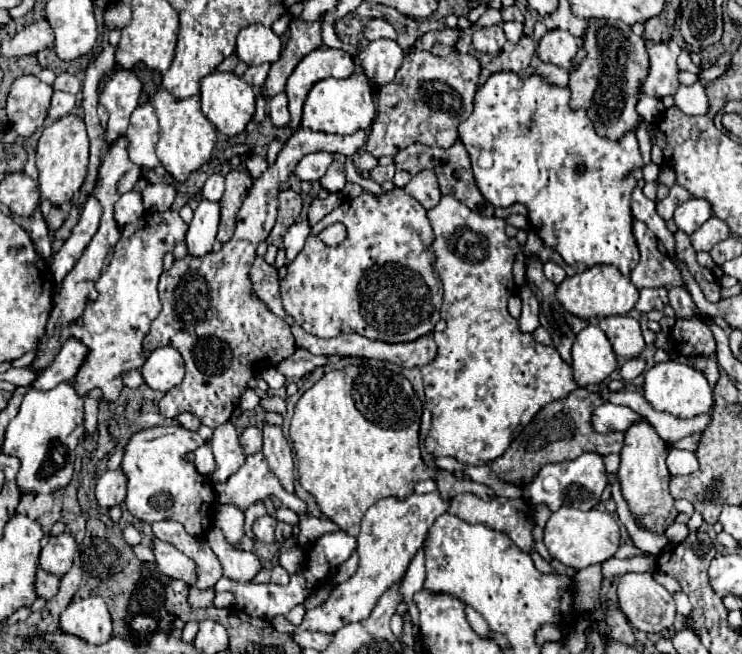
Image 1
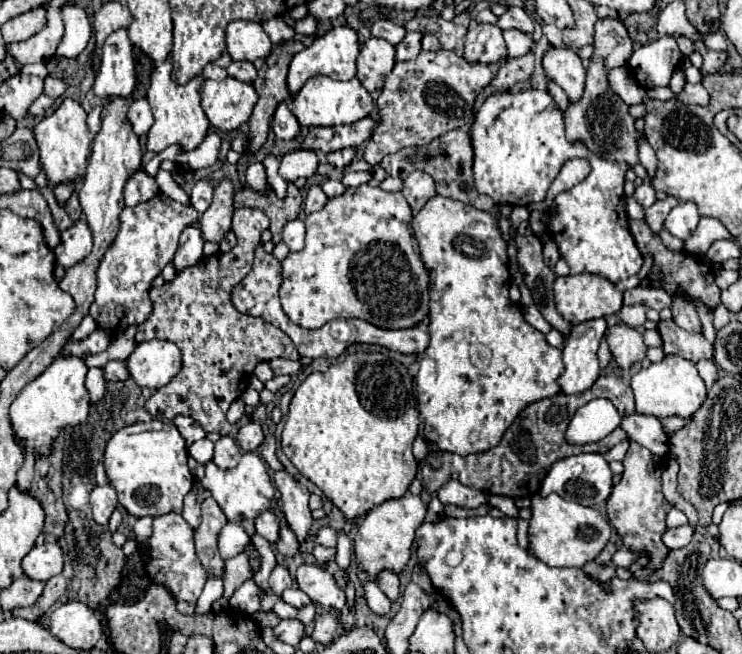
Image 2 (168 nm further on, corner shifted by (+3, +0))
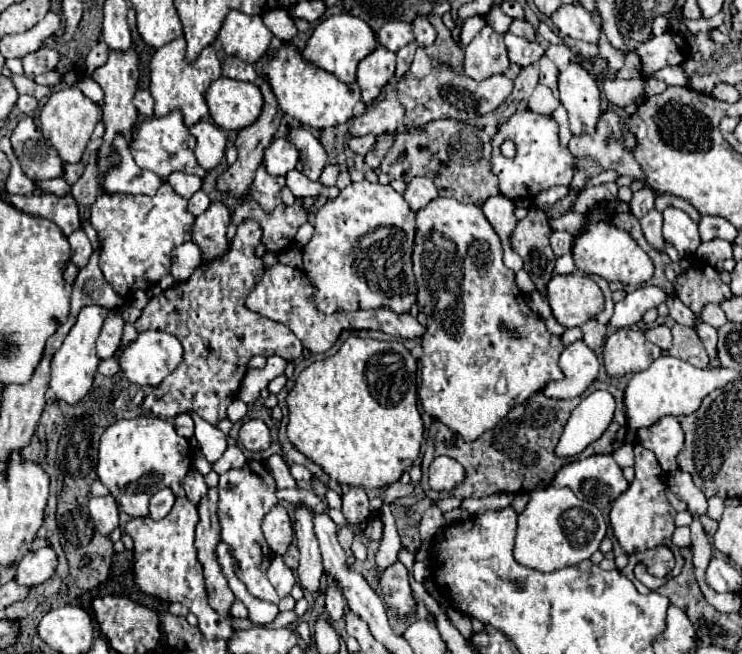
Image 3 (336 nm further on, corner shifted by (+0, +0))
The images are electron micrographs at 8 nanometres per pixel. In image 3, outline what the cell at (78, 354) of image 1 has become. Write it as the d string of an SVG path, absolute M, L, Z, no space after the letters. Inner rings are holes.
M111 311L107 315L101 335L97 339L97 357L99 359L109 359L115 355L115 351L119 349L121 337L123 337L123 325L125 325L125 321L121 319L119 313Z

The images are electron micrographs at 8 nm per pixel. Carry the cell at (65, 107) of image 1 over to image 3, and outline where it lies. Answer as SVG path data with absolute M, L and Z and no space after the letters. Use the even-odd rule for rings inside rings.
M19 95L17 99L17 109L21 113L33 113L37 109L37 99L31 95Z

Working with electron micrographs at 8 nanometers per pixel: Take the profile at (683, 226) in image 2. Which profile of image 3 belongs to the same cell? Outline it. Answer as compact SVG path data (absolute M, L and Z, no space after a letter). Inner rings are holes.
M675 207L663 211L663 237L677 249L679 257L683 259L693 255L701 243L697 223L685 211Z

